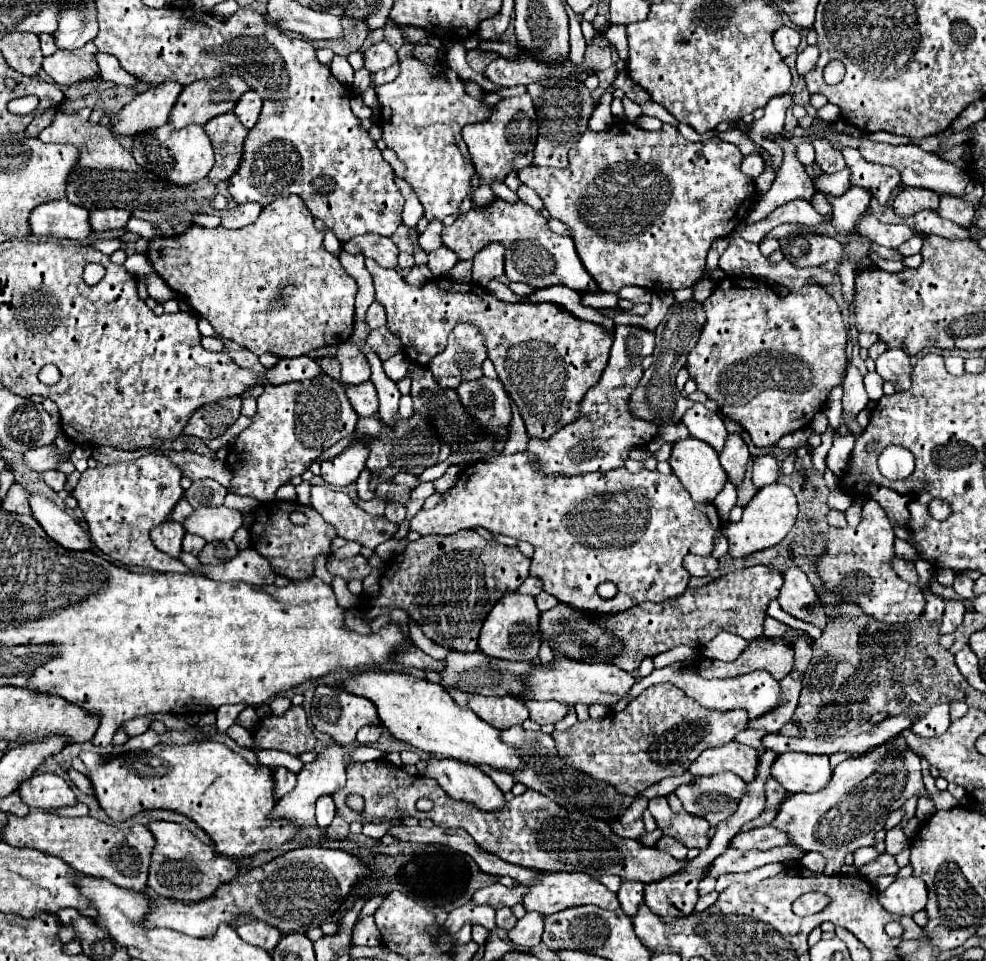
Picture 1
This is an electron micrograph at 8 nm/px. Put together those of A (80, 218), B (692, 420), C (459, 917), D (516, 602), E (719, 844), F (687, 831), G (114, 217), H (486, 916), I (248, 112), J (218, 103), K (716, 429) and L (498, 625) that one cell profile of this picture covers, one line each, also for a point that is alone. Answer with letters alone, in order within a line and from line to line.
A
B K
C H
D L
E
F
G
I
J

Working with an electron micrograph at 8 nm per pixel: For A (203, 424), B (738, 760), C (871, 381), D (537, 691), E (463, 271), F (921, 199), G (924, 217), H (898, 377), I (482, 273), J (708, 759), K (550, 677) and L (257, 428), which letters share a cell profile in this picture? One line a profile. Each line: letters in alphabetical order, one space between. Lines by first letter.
A
B J
C
D K
E
F
G
H
I
L

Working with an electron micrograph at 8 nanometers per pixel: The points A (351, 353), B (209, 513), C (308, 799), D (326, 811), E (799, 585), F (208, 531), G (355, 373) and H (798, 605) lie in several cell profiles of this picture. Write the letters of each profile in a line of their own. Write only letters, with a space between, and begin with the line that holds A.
A G
B F
C
D
E H

